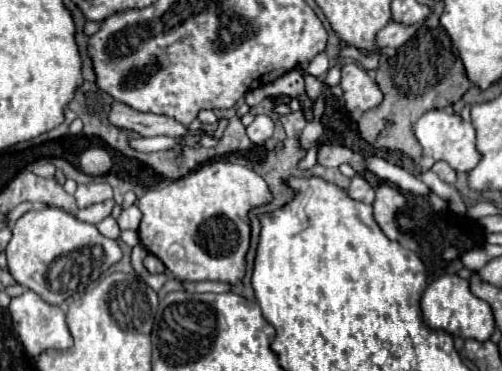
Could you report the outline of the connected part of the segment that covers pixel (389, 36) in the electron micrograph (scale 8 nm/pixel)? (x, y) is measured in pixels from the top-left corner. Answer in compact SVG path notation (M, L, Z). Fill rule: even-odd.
M389 22L389 26L385 26L381 30L381 34L377 34L377 46L379 48L399 48L403 46L421 26L419 24L401 24L401 22Z

